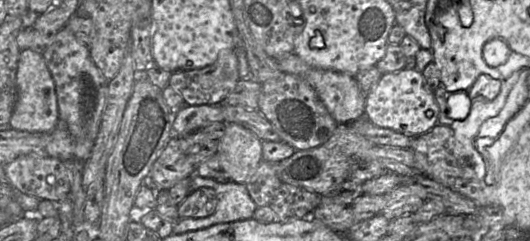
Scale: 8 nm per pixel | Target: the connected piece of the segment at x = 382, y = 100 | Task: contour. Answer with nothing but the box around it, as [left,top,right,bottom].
[365,69,439,137]

